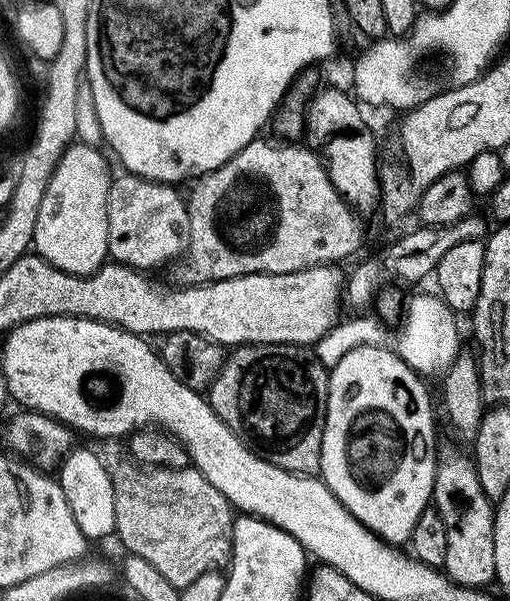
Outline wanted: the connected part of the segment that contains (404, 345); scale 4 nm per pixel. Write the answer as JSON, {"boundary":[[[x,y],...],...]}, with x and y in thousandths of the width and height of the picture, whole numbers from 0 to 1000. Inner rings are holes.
{"boundary":[[[857,489],[802,493],[792,511],[780,551],[780,592],[792,599],[810,617],[829,627],[857,626],[873,619],[882,602],[898,592],[898,537],[892,519],[884,517]]]}

